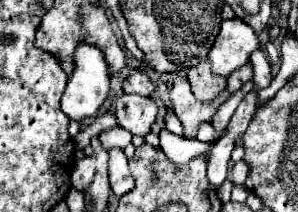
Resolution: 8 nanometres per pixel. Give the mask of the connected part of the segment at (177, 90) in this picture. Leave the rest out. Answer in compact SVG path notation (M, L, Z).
M176 79L172 85L172 91L170 91L170 101L172 101L172 109L176 111L176 115L182 121L184 137L196 139L198 127L202 123L210 123L214 113L218 111L218 107L230 97L232 97L232 93L222 91L212 103L200 103L194 99L188 79Z

